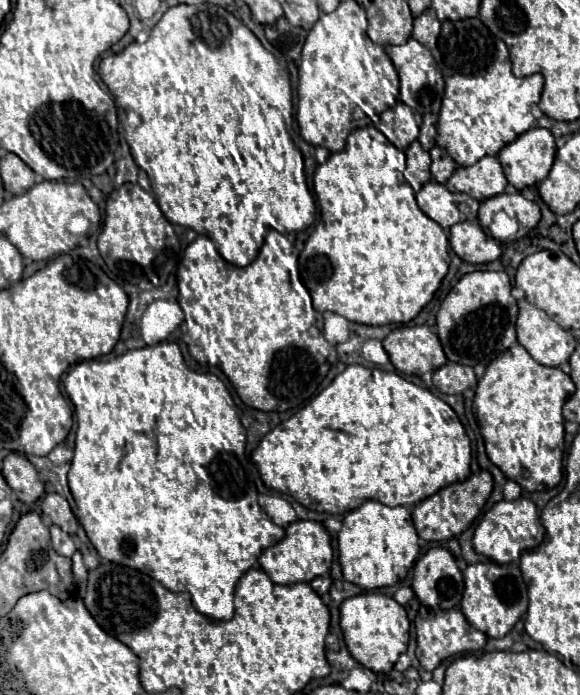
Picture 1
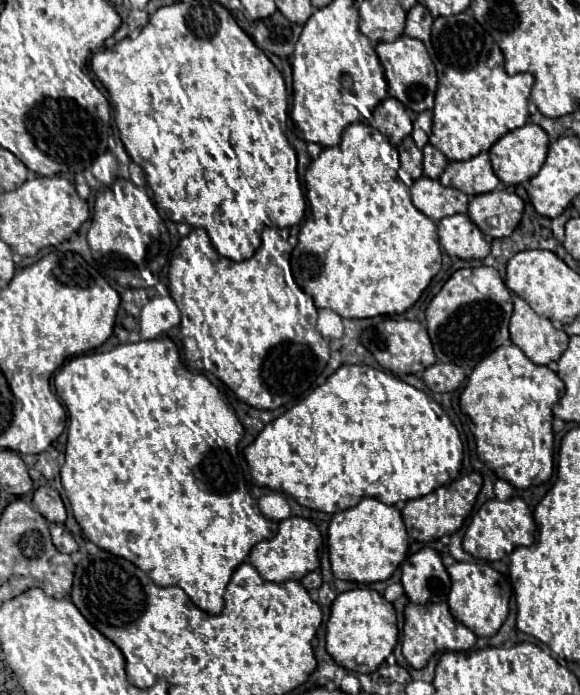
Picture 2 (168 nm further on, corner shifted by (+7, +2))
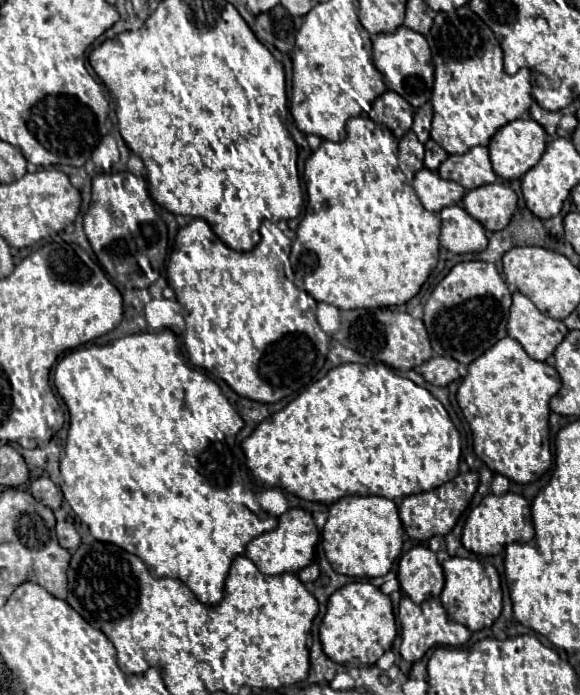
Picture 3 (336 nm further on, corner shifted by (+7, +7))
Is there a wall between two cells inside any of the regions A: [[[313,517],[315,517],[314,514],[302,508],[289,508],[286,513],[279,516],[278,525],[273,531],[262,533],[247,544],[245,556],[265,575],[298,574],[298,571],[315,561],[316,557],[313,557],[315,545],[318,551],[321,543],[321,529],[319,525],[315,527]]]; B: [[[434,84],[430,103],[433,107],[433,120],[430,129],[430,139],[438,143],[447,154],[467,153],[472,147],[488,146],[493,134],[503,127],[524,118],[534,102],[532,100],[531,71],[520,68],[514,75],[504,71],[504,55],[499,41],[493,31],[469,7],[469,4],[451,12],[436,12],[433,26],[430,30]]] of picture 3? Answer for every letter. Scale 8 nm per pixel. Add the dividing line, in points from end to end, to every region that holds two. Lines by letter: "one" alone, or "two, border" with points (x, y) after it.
A: one
B: one

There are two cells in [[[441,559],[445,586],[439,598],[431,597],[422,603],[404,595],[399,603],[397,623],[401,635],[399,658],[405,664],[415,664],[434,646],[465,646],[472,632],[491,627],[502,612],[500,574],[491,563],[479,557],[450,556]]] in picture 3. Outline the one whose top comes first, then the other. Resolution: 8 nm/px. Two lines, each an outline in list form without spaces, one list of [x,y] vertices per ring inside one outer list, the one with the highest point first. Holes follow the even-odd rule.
[[[450,556],[445,559],[447,561],[441,559],[445,586],[439,599],[449,619],[465,625],[472,632],[494,625],[502,612],[501,579],[497,568],[475,556],[472,558]]]
[[[404,595],[399,603],[397,623],[399,623],[402,640],[399,658],[405,664],[419,662],[427,653],[427,650],[434,646],[465,646],[472,635],[472,631],[469,631],[465,625],[449,619],[440,599],[437,597],[431,597],[422,603],[416,603]]]

